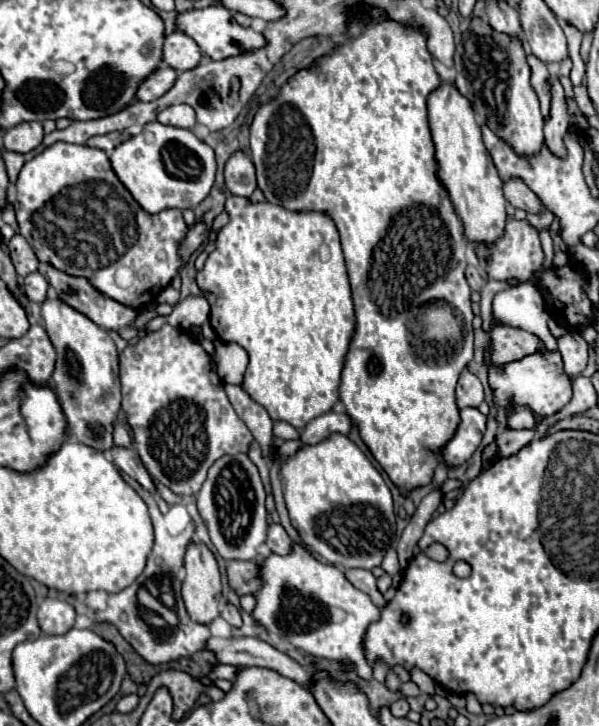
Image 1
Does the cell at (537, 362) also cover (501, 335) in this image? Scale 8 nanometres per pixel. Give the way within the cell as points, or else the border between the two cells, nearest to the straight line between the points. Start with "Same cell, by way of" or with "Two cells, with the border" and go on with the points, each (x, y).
Two cells, with the border (490, 345), (492, 345), (492, 361), (497, 366), (521, 359), (523, 356), (536, 351), (546, 351), (546, 349)

